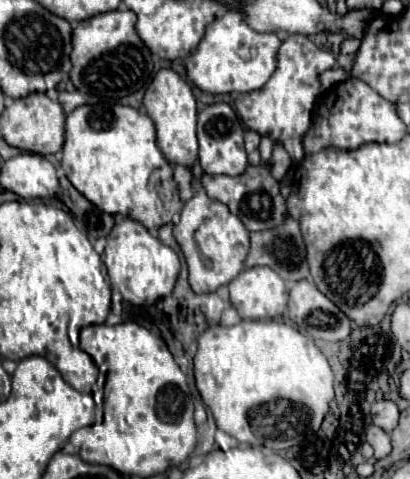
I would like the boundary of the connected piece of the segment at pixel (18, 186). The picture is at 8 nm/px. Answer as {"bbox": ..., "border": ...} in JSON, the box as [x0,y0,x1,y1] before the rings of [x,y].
{"bbox":[1,154,59,198],"border":[[[19,154],[5,160],[1,186],[21,198],[51,198],[59,192],[55,166],[41,154]]]}

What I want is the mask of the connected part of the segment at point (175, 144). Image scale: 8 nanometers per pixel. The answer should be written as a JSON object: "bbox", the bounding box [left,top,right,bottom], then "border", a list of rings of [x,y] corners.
{"bbox":[143,68,199,168],"border":[[[163,68],[157,72],[151,86],[147,88],[143,106],[145,106],[147,116],[151,116],[151,120],[155,122],[157,144],[159,144],[159,150],[163,152],[163,156],[167,156],[167,162],[193,168],[193,164],[197,162],[199,146],[197,146],[197,134],[195,134],[197,104],[195,104],[191,86],[177,72]]]}

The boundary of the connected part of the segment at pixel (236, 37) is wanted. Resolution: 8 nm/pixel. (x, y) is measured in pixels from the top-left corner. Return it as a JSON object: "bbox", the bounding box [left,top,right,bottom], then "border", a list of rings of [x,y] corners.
{"bbox":[185,8,281,94],"border":[[[227,8],[211,24],[207,24],[203,40],[197,44],[195,52],[187,56],[185,60],[187,78],[207,94],[259,90],[275,72],[279,44],[281,42],[277,34],[259,34],[251,30],[245,24],[241,12]]]}

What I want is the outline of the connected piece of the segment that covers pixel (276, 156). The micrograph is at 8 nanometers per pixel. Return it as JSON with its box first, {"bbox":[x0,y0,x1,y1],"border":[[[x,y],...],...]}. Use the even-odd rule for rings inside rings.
{"bbox":[269,142,291,182],"border":[[[279,142],[273,144],[273,154],[271,154],[269,164],[271,164],[271,176],[275,176],[275,180],[281,182],[283,176],[285,176],[285,172],[291,166],[291,158],[289,158],[287,150],[283,148],[283,144],[279,144]]]}

